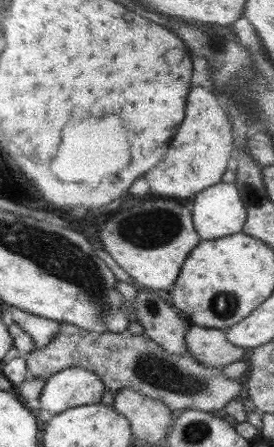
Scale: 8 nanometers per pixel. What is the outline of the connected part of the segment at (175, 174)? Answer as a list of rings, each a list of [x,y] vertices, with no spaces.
[[[193,87],[187,97],[185,121],[181,125],[183,129],[179,127],[173,143],[167,149],[165,159],[145,175],[151,187],[147,195],[185,199],[222,181],[227,161],[233,151],[233,129],[227,113],[219,107],[217,97],[205,87]]]

